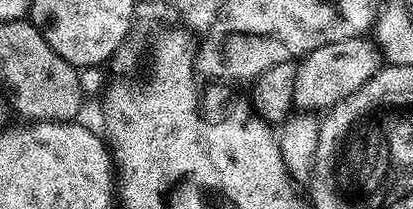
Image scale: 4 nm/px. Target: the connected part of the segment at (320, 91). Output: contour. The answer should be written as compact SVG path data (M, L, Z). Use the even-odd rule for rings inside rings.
M362 36L345 38L345 42L329 42L325 46L317 46L317 50L307 53L302 60L298 61L295 69L297 74L297 82L293 82L295 108L303 114L322 113L337 102L349 98L349 94L361 90L361 86L365 86L365 82L369 82L369 78L373 78L373 74L379 71L380 67L381 56L376 45L370 39Z

